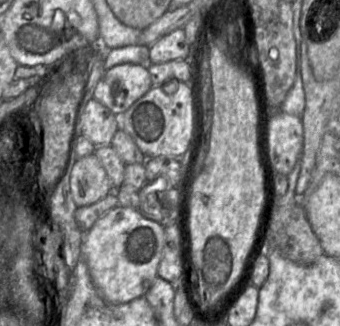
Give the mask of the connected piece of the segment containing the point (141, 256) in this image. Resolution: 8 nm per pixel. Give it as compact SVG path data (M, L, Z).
M112 208L102 215L84 235L82 259L88 266L92 281L100 294L112 304L124 304L145 296L157 276L164 245L164 227L142 215L138 209Z

